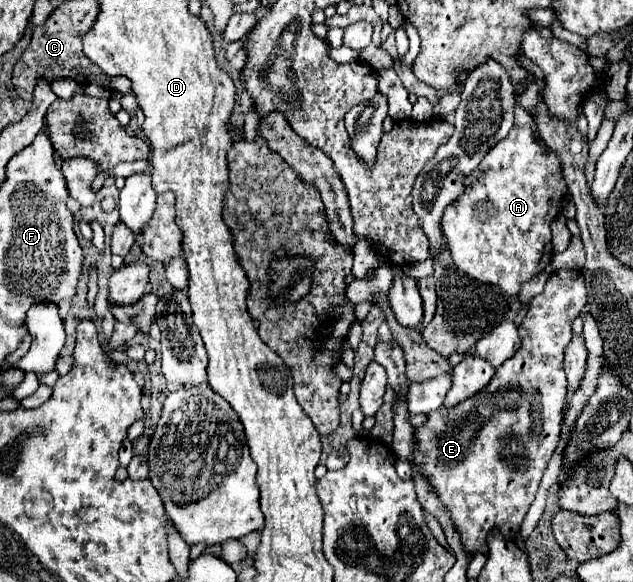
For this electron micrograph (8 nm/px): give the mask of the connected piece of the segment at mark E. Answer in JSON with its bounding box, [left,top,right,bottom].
[414,269,586,553]

